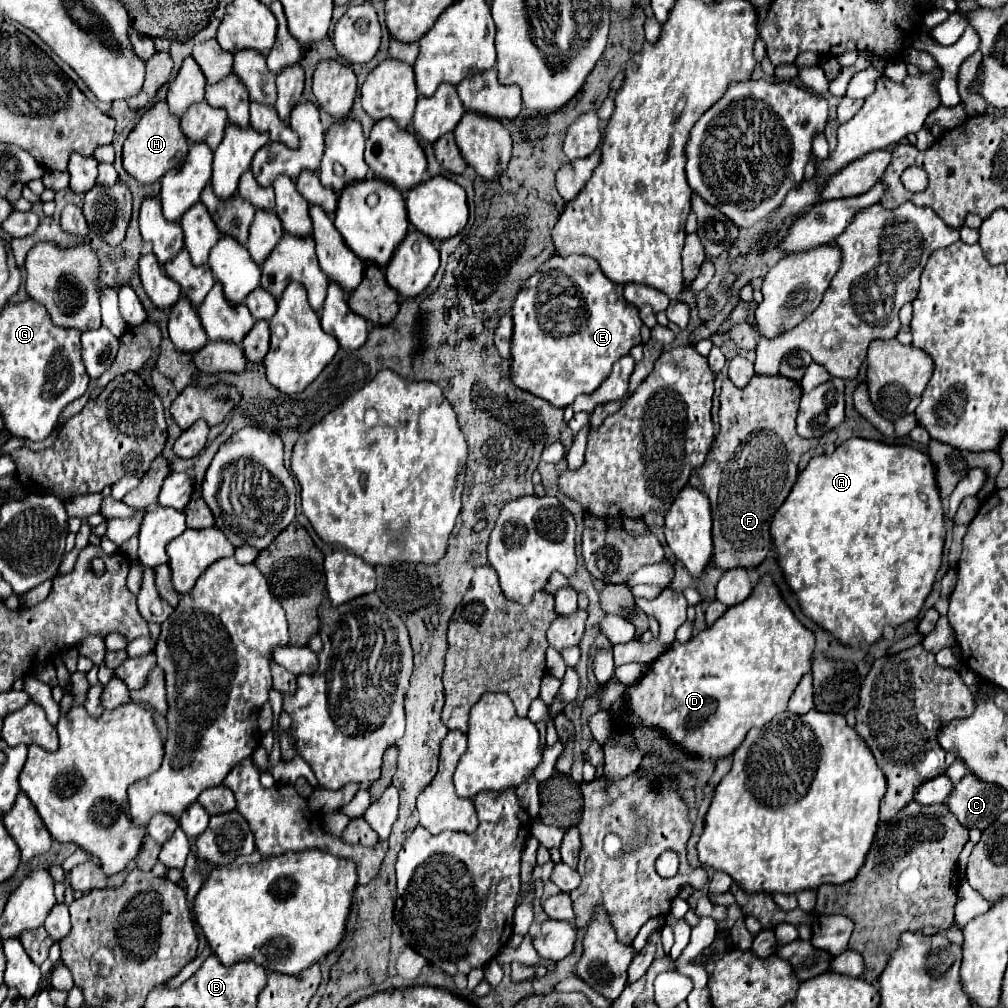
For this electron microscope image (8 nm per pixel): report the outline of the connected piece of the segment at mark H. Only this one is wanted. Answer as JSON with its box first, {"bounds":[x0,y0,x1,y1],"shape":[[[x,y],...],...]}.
{"bounds":[123,102,189,186],"shape":[[[157,102],[149,108],[137,126],[131,130],[123,144],[123,168],[129,176],[133,176],[141,186],[153,184],[163,178],[169,170],[179,168],[189,152],[189,142],[179,132],[179,120],[169,114],[167,102]]]}

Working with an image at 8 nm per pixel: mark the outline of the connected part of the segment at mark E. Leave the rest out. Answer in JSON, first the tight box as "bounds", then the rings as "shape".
{"bounds":[513,256,641,408],"shape":[[[589,256],[549,258],[519,292],[513,322],[513,384],[557,408],[573,404],[579,394],[595,392],[619,356],[641,342],[639,310],[627,304],[623,288],[611,284]]]}

